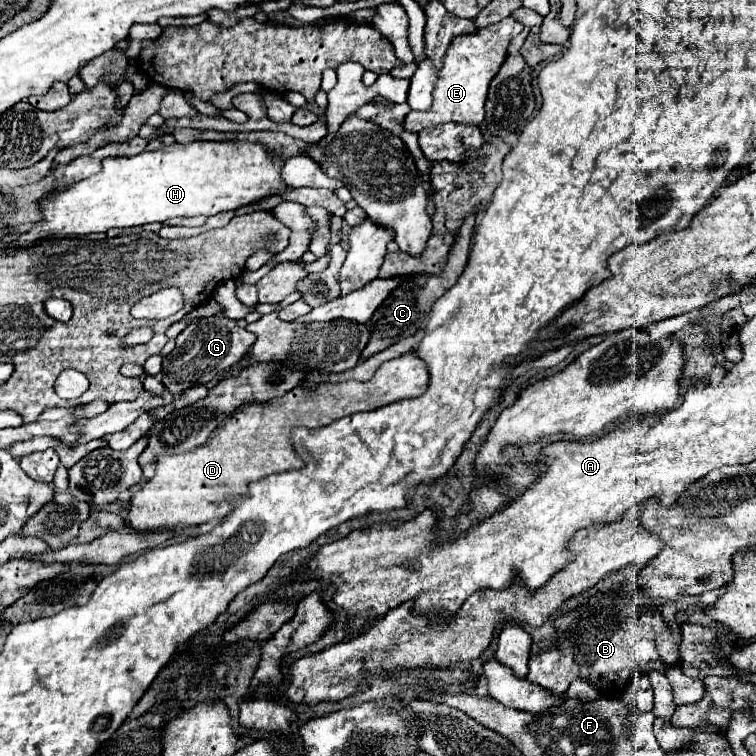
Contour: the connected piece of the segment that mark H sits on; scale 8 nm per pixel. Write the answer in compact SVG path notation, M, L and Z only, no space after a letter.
M192 142L192 144L172 144L172 146L162 146L160 150L156 152L140 152L132 158L126 158L126 156L116 156L116 158L104 158L102 160L102 170L90 178L84 178L80 182L74 182L72 186L64 186L60 190L54 190L50 196L38 200L38 208L42 212L42 220L36 222L28 232L20 234L20 238L14 242L14 246L30 246L32 242L38 242L42 238L48 238L48 236L58 236L58 238L64 238L64 236L84 236L84 234L92 234L92 232L108 232L110 228L126 228L126 226L140 226L140 224L148 224L148 222L166 222L174 216L214 216L218 212L224 212L224 210L236 210L240 206L246 206L250 202L256 202L264 196L272 196L276 190L284 190L288 188L282 180L280 180L280 168L282 168L282 160L270 160L266 150L260 146L260 144L248 144L248 142Z

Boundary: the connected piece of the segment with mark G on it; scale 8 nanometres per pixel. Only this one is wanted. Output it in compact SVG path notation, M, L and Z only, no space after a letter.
M222 314L200 318L180 332L180 336L176 338L174 350L164 358L162 368L166 374L162 374L162 384L174 396L192 386L206 384L214 380L218 374L222 374L224 370L228 370L230 366L234 366L236 362L240 362L242 356L252 348L254 340L256 340L256 334L248 332L246 328L240 328L234 320Z

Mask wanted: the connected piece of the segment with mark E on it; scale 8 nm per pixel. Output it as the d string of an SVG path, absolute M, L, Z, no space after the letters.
M508 16L498 24L480 28L474 34L464 34L460 38L454 38L452 44L448 46L444 64L440 68L440 80L436 82L432 108L426 112L410 112L404 120L404 130L420 132L428 126L438 126L438 124L446 124L446 122L480 126L484 122L484 102L486 102L486 94L488 94L488 84L500 70L502 62L506 60L510 40L516 34L520 34L522 28L524 26L518 20Z

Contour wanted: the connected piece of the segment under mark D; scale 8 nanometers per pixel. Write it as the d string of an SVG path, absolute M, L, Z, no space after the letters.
M408 352L384 362L368 382L348 380L338 384L296 386L268 402L244 404L214 430L204 446L188 454L164 454L158 458L154 478L144 482L130 498L128 524L138 532L160 532L174 530L176 526L200 526L222 520L230 512L230 504L224 500L226 494L244 494L244 488L254 480L302 466L290 444L292 428L322 428L340 416L376 410L402 398L416 398L426 392L426 386L426 364L414 352Z

